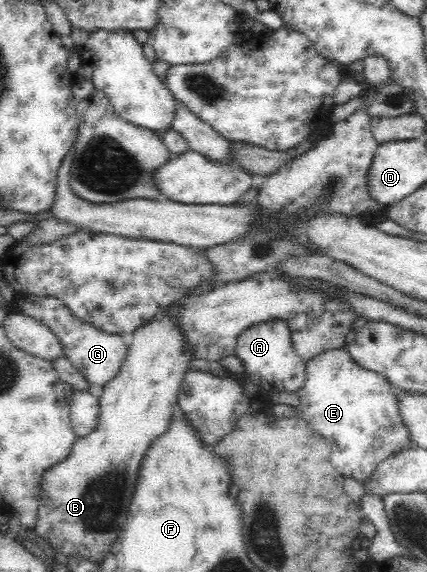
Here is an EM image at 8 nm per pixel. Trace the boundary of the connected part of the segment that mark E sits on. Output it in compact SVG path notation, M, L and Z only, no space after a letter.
M344 347L331 349L313 357L306 362L305 369L305 383L299 391L296 391L299 405L295 409L295 414L305 420L317 436L321 436L329 443L331 465L345 479L353 478L364 484L372 477L373 471L381 461L408 449L411 436L399 414L397 391L382 373L359 367Z

